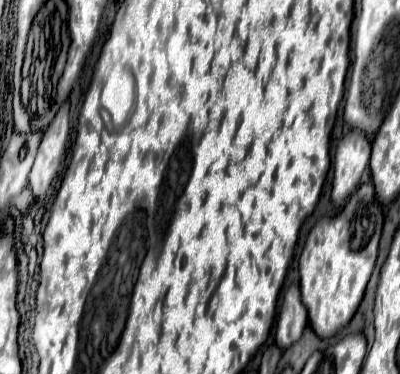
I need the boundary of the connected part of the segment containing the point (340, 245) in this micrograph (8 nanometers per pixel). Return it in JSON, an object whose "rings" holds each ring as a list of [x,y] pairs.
{"rings":[[[363,183],[359,187],[359,191],[355,191],[355,195],[351,195],[351,199],[345,203],[343,211],[337,217],[323,217],[321,221],[317,221],[317,225],[307,235],[305,247],[299,257],[301,299],[309,313],[309,325],[321,339],[329,339],[329,337],[337,335],[353,319],[353,315],[365,295],[365,287],[371,279],[373,267],[375,267],[375,259],[379,253],[381,229],[383,229],[383,211],[381,211],[381,205],[377,203],[375,189],[371,183]]]}

